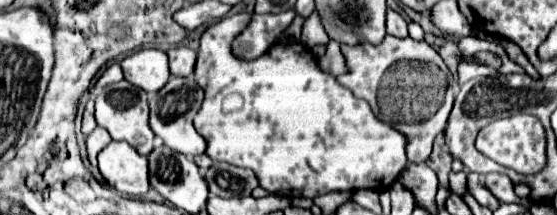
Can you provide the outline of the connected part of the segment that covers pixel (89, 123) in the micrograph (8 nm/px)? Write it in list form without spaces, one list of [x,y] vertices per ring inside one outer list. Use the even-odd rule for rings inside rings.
[[[89,99],[85,105],[85,113],[83,113],[83,121],[81,121],[81,133],[87,137],[93,129],[95,129],[95,117],[93,117],[93,101]]]

